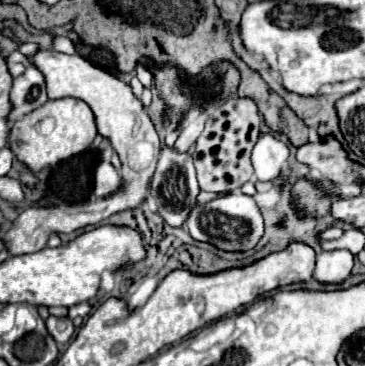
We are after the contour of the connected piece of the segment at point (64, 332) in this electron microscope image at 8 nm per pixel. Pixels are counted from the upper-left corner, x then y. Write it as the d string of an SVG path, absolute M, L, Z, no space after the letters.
M50 315L46 319L46 327L48 327L50 335L56 339L58 345L68 343L72 339L72 335L74 335L74 323L68 317L54 317L54 315Z

